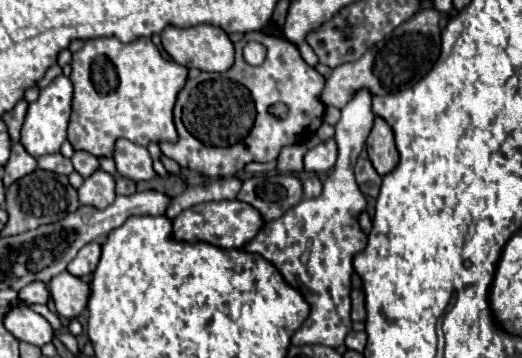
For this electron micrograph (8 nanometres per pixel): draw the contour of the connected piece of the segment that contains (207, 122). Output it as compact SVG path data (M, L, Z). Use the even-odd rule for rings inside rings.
M259 30L247 32L235 44L233 68L225 72L201 72L185 82L173 108L179 140L163 140L159 148L179 166L199 170L209 178L235 176L249 162L273 162L281 148L307 142L325 118L325 104L321 102L323 88L325 78L305 64L295 44ZM249 40L257 40L267 48L267 58L261 66L249 66L241 56ZM277 102L289 108L285 118L271 112L271 106Z

